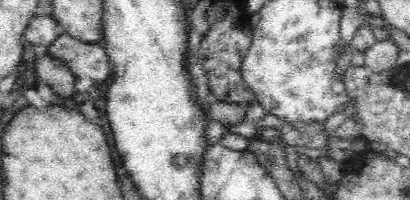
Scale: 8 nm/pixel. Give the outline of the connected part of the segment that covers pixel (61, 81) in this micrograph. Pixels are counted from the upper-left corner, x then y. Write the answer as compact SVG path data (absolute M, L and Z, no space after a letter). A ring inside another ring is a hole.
M38 49L34 65L38 79L46 83L55 94L71 98L73 93L77 93L74 87L76 77L61 60Z

